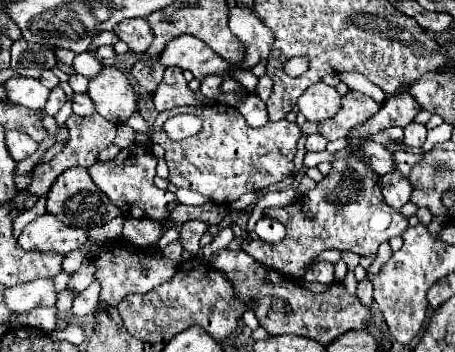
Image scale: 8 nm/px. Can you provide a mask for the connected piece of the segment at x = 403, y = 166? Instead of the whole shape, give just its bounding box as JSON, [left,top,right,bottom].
[394,152,424,176]

